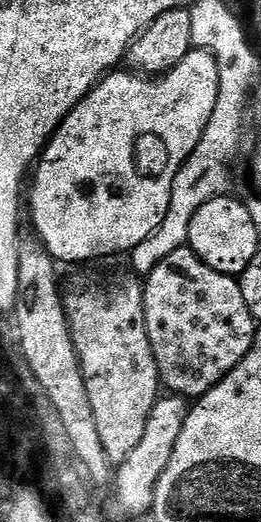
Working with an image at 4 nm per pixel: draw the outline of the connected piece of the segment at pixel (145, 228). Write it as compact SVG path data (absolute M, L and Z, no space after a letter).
M192 48L167 74L154 76L149 79L150 82L143 90L138 90L139 75L134 72L125 72L118 74L111 72L90 91L89 96L75 106L73 112L64 119L58 131L54 133L53 138L46 144L36 162L36 169L32 174L32 181L28 186L28 210L30 206L30 218L34 221L33 233L39 242L50 255L53 256L55 263L62 262L90 262L93 258L106 258L109 254L122 254L135 250L148 236L160 228L164 216L168 216L168 204L172 200L172 184L180 172L180 168L190 157L190 153L200 144L204 136L204 128L212 120L212 112L216 112L216 100L220 93L220 72L218 71L218 58L210 55L206 50Z

